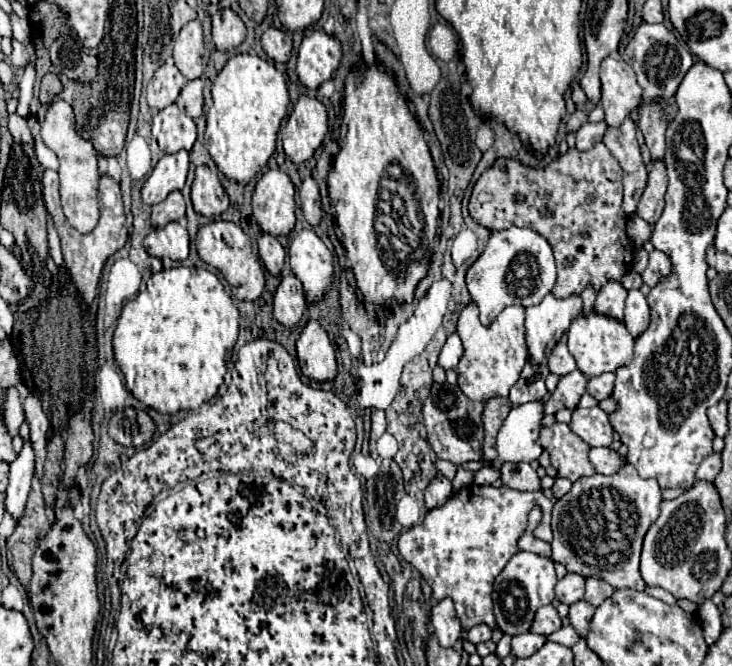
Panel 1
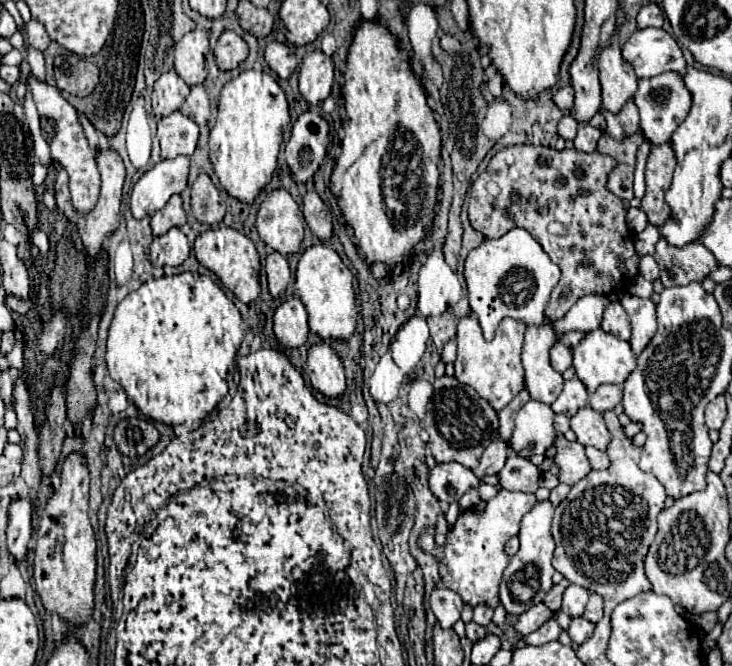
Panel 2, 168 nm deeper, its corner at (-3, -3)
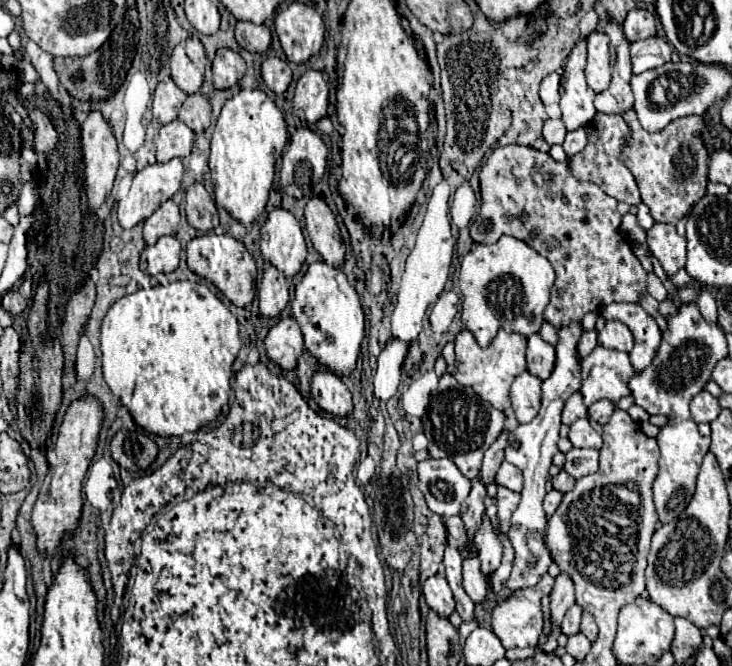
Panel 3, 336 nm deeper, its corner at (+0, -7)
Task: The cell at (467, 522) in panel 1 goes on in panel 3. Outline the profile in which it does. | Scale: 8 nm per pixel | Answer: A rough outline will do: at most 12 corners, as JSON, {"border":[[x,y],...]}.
{"border":[[497,485],[497,517],[503,533],[519,505],[519,493]]}

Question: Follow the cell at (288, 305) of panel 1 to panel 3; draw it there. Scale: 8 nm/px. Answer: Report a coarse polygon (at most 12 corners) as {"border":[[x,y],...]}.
{"border":[[293,317],[279,319],[265,339],[267,357],[295,369],[303,333]]}

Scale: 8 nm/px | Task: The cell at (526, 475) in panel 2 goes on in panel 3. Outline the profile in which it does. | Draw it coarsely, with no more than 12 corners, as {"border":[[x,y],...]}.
{"border":[[503,461],[495,483],[519,493],[523,473],[509,461]]}

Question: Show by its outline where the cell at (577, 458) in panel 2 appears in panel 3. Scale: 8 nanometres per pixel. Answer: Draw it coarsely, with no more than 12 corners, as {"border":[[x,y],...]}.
{"border":[[565,471],[553,477],[553,489],[567,493],[575,487],[575,479]]}

